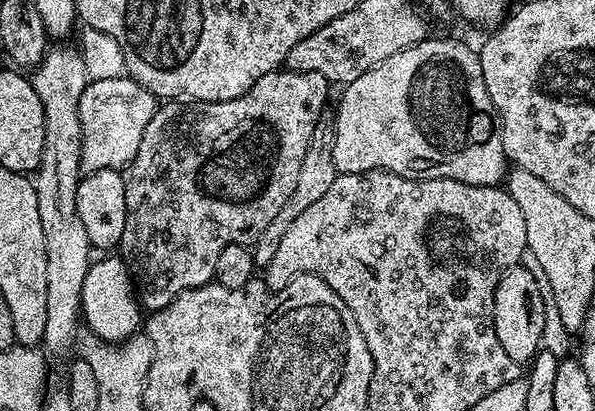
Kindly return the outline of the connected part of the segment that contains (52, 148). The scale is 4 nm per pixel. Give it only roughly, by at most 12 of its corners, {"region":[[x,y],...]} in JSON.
{"region":[[48,48],[29,80],[45,111],[33,174],[45,231],[45,335],[77,337],[93,260],[77,215],[84,54]]}

